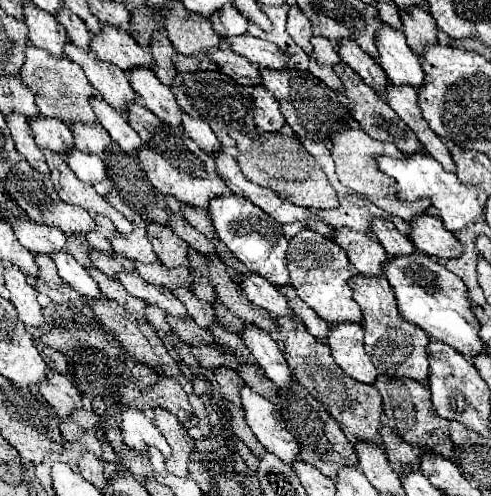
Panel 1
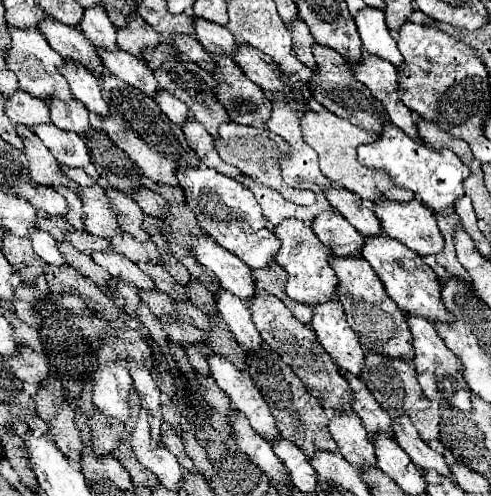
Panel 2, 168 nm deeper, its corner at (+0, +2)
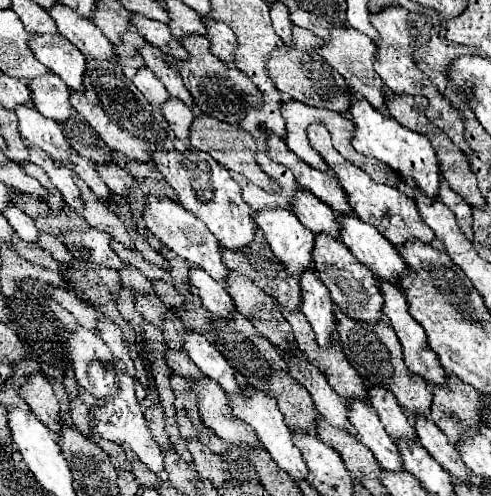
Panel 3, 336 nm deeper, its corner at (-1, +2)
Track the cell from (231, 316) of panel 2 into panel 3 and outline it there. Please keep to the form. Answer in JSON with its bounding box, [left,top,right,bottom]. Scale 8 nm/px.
[190,265,236,318]

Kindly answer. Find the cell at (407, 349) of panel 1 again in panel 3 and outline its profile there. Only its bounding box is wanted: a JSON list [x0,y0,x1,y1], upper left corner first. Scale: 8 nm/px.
[312,234,388,326]

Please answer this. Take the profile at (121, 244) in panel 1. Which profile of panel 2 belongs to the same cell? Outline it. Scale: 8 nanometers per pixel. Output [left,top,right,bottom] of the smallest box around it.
[61,166,121,238]

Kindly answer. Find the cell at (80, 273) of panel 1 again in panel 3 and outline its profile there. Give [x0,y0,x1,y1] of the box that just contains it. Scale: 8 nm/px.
[4,206,40,244]

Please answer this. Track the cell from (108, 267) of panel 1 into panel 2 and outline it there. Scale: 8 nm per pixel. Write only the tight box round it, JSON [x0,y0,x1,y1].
[65,230,109,252]

